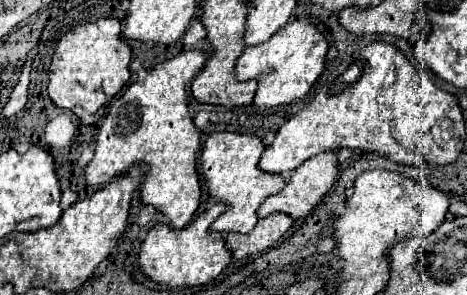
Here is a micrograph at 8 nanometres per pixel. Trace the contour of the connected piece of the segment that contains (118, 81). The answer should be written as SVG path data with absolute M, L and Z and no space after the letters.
M115 18L97 20L69 30L57 44L49 66L47 92L55 106L71 110L81 124L97 124L99 110L121 92L131 72L131 48L121 38L121 24Z

